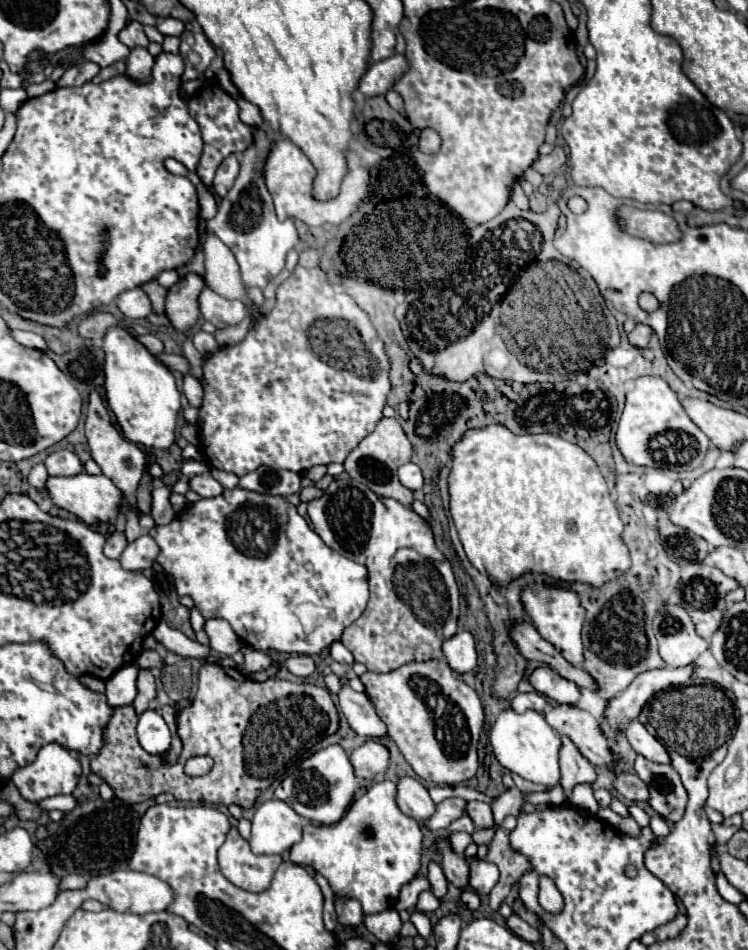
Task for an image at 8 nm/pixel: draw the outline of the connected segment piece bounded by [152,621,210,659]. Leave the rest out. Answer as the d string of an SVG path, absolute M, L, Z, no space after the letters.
M162 621L154 631L152 631L154 639L158 643L162 643L168 651L182 655L182 657L196 657L196 659L204 659L210 655L210 649L206 645L200 645L196 639L186 637L182 631L170 627L166 621Z

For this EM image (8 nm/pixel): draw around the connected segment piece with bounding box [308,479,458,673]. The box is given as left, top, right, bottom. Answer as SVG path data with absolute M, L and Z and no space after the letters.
M334 479L322 497L308 503L308 515L314 531L330 549L368 569L368 607L350 627L346 627L340 639L354 659L374 673L390 673L410 661L442 659L442 641L452 637L458 627L458 585L448 559L436 547L434 533L426 519L410 507L402 507L396 499L374 495L374 491L354 479Z

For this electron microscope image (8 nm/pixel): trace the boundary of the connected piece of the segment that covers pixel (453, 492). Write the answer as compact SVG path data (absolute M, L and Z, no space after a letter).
M500 423L468 429L452 447L448 493L464 551L480 573L494 579L492 583L506 585L526 571L538 571L564 583L584 581L600 587L630 567L628 549L620 539L622 521L598 465L582 447L558 435L514 435Z

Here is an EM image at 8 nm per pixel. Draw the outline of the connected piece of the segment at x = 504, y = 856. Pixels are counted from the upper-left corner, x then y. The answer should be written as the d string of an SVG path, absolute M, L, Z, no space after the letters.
M494 835L486 859L496 863L500 869L500 881L490 891L490 907L492 911L496 911L500 903L506 899L506 895L510 893L512 885L530 869L530 863L526 861L524 855L510 849L508 835Z

